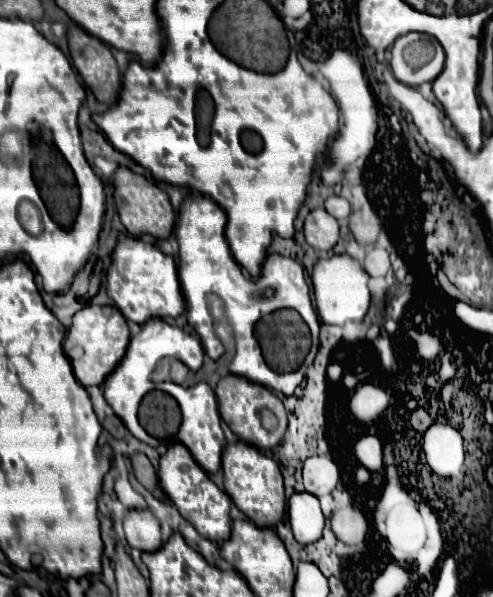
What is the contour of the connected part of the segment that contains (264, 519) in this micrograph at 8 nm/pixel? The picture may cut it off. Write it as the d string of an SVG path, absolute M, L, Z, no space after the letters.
M242 441L232 443L222 453L222 471L224 471L224 491L234 499L236 507L260 527L276 525L286 509L284 483L278 465L266 457L260 449L250 447Z

